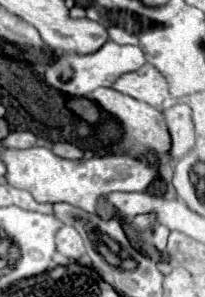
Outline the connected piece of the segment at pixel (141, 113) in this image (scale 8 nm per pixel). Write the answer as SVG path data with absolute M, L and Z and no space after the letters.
M96 88L90 98L96 100L106 112L114 114L130 138L138 140L142 146L152 148L158 154L170 152L172 138L160 110L132 96L120 94L114 88Z

